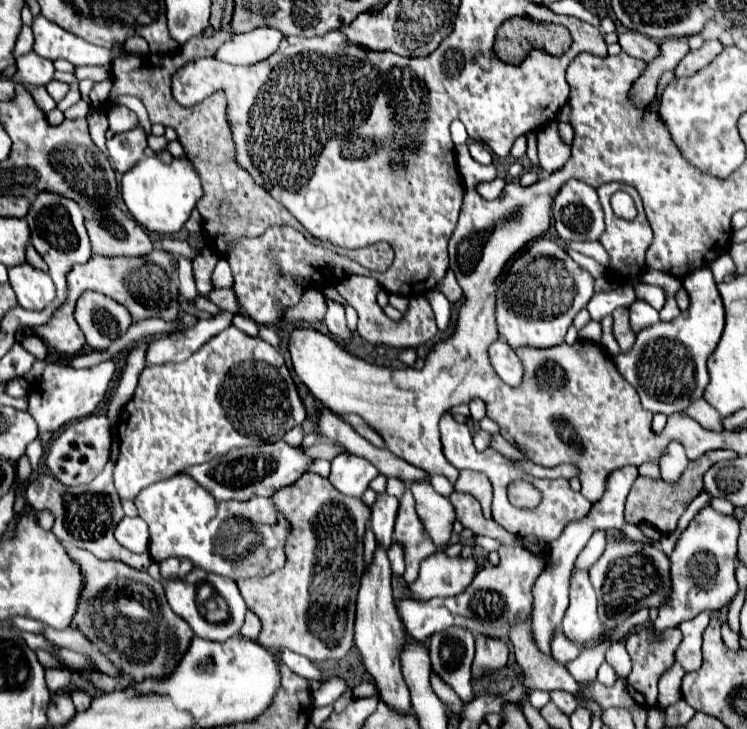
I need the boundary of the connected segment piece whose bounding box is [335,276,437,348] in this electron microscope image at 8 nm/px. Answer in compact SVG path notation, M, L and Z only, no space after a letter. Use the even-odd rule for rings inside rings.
M349 276L341 284L337 284L335 288L341 296L347 296L347 300L353 296L353 308L359 314L357 332L363 340L367 340L375 346L383 344L383 346L391 346L391 348L415 348L415 346L425 344L427 340L431 340L437 334L437 324L435 324L433 310L423 296L417 296L417 298L409 300L407 312L403 314L403 318L399 322L395 322L395 320L385 316L385 312L381 310L381 306L375 300L375 296L379 292L379 284L377 284L375 278L371 278L371 276Z

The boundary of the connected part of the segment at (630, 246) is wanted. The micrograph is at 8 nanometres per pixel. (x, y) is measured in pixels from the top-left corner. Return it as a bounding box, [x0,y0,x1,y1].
[597,182,653,282]

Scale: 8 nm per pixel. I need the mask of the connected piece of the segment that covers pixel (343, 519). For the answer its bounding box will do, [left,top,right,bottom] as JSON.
[237,472,369,662]

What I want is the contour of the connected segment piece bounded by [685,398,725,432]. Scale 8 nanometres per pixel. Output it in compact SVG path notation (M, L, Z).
M701 398L701 402L693 402L693 406L689 406L689 410L685 414L693 416L693 420L697 420L707 430L713 430L713 432L723 432L725 430L717 410L713 410L703 398Z

